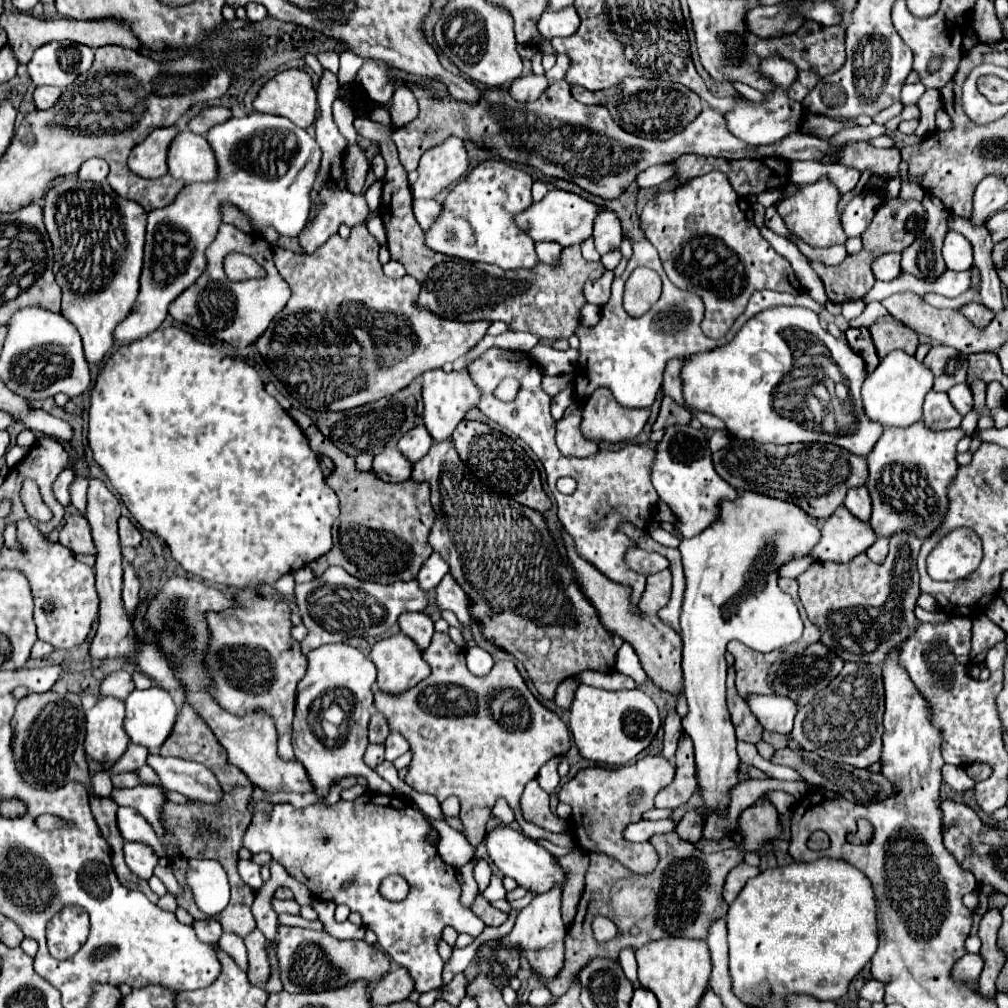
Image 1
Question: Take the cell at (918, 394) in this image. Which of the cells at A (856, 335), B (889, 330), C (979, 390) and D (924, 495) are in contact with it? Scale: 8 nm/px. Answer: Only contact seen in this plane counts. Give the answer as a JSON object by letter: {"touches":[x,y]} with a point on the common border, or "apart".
{"A":{"touches":[875,367]},"B":{"touches":[898,349]},"C":"apart","D":{"touches":[903,426]}}

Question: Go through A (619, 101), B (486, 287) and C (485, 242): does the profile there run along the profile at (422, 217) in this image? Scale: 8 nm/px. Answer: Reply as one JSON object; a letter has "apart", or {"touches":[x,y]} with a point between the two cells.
{"A":"apart","B":{"touches":[415,218]},"C":{"touches":[437,218]}}

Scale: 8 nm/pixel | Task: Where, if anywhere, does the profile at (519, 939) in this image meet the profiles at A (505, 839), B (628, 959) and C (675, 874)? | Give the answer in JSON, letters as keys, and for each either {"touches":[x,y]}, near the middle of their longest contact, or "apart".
{"A":{"touches":[547,890]},"B":"apart","C":{"touches":[562,962]}}

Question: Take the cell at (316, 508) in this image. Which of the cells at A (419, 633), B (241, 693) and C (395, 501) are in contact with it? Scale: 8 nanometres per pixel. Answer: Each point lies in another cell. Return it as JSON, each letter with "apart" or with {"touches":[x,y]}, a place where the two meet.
{"A":"apart","B":{"touches":[250,588]},"C":{"touches":[333,523]}}

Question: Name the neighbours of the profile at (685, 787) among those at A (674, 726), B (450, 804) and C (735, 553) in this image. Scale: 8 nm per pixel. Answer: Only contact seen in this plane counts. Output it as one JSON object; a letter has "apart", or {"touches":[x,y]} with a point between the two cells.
{"A":{"touches":[676,747]},"B":"apart","C":{"touches":[694,757]}}

